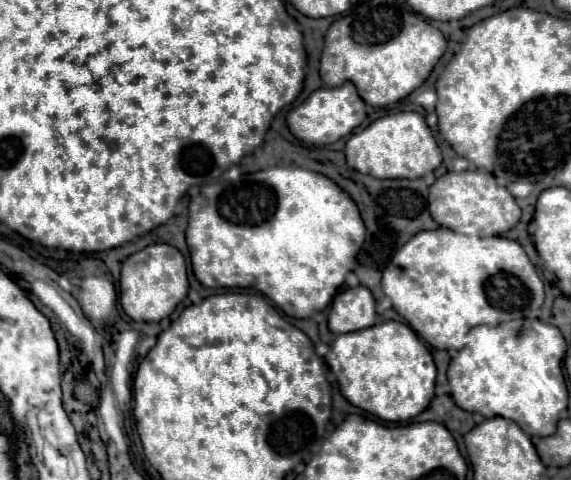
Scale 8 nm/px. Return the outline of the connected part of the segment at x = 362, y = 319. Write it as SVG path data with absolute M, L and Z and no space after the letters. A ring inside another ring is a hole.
M364 286L346 288L336 294L330 314L328 328L334 334L356 332L376 322L376 300L372 292Z

